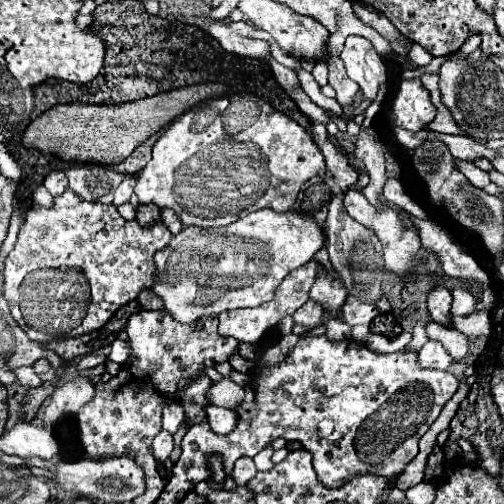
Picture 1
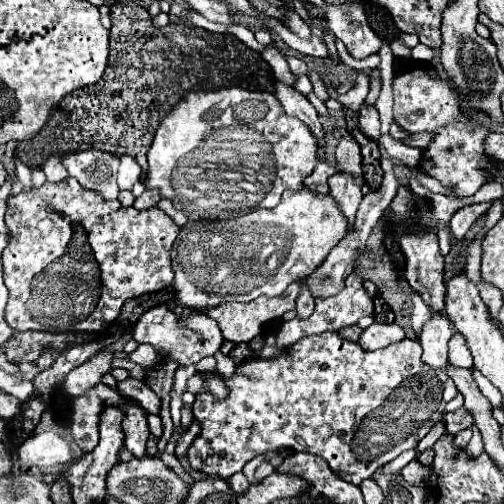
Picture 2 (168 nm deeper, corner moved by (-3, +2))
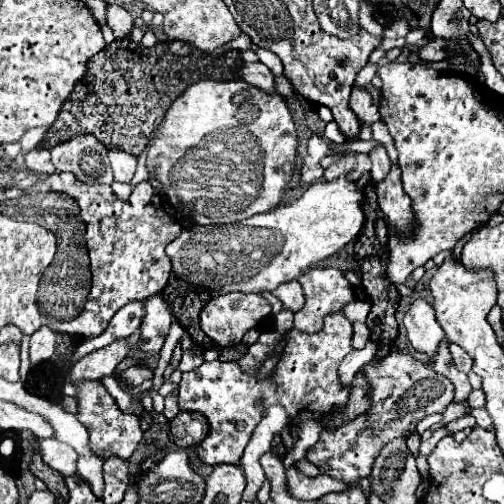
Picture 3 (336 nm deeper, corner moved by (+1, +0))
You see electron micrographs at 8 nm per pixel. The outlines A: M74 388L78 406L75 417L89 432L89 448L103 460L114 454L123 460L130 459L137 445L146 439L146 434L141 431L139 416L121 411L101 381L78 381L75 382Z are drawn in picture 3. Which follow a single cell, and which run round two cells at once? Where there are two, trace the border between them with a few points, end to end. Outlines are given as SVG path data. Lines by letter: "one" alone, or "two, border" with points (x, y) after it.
A: one

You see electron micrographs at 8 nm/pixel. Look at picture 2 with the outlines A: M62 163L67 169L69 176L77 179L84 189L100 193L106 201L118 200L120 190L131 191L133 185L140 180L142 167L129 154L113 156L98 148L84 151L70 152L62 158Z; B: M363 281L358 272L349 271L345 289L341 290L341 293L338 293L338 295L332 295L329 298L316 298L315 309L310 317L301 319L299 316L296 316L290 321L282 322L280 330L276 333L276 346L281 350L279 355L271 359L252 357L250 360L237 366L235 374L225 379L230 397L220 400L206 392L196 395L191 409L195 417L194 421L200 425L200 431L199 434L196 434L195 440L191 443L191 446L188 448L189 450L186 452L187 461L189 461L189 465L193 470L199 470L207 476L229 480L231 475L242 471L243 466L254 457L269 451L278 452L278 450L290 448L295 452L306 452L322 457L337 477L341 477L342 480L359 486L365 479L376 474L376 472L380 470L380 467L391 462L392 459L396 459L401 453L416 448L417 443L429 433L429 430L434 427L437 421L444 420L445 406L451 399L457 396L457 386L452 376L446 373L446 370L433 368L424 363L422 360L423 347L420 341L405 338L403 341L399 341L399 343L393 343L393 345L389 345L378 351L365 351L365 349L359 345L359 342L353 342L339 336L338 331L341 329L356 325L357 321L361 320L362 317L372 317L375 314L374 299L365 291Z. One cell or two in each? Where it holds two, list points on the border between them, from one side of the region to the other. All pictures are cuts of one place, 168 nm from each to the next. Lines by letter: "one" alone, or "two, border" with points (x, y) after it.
A: two, border (119, 157), (116, 175), (119, 190)
B: two, border (337, 332), (335, 330), (327, 330), (304, 336), (281, 350)

